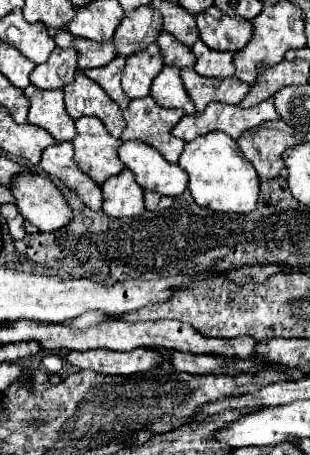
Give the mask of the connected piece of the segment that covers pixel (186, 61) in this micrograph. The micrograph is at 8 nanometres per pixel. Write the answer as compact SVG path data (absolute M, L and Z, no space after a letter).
M161 31L157 37L157 45L161 47L161 55L167 65L177 65L177 67L187 67L193 65L193 51L185 47L181 41L175 39L175 35L169 35L167 31Z

